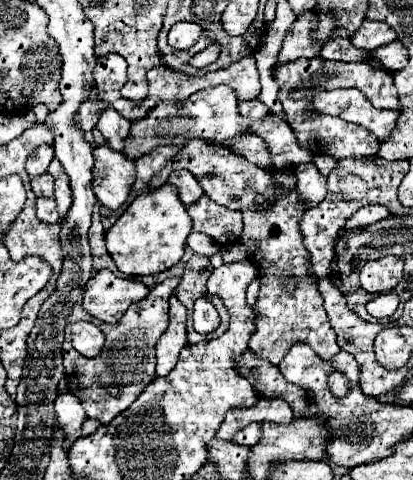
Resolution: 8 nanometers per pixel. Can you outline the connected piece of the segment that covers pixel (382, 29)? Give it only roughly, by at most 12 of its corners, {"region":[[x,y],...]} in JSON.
{"region":[[364,21],[354,45],[366,51],[396,39],[394,29],[382,21]]}

